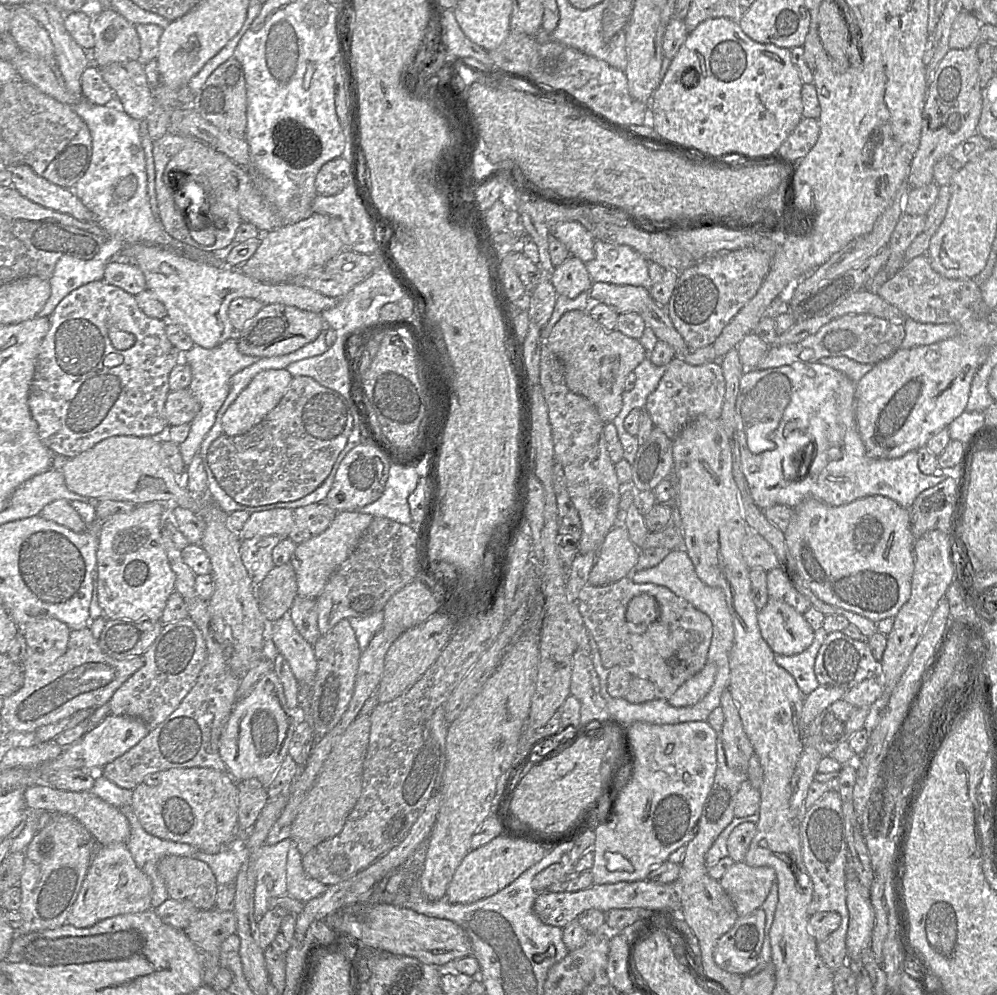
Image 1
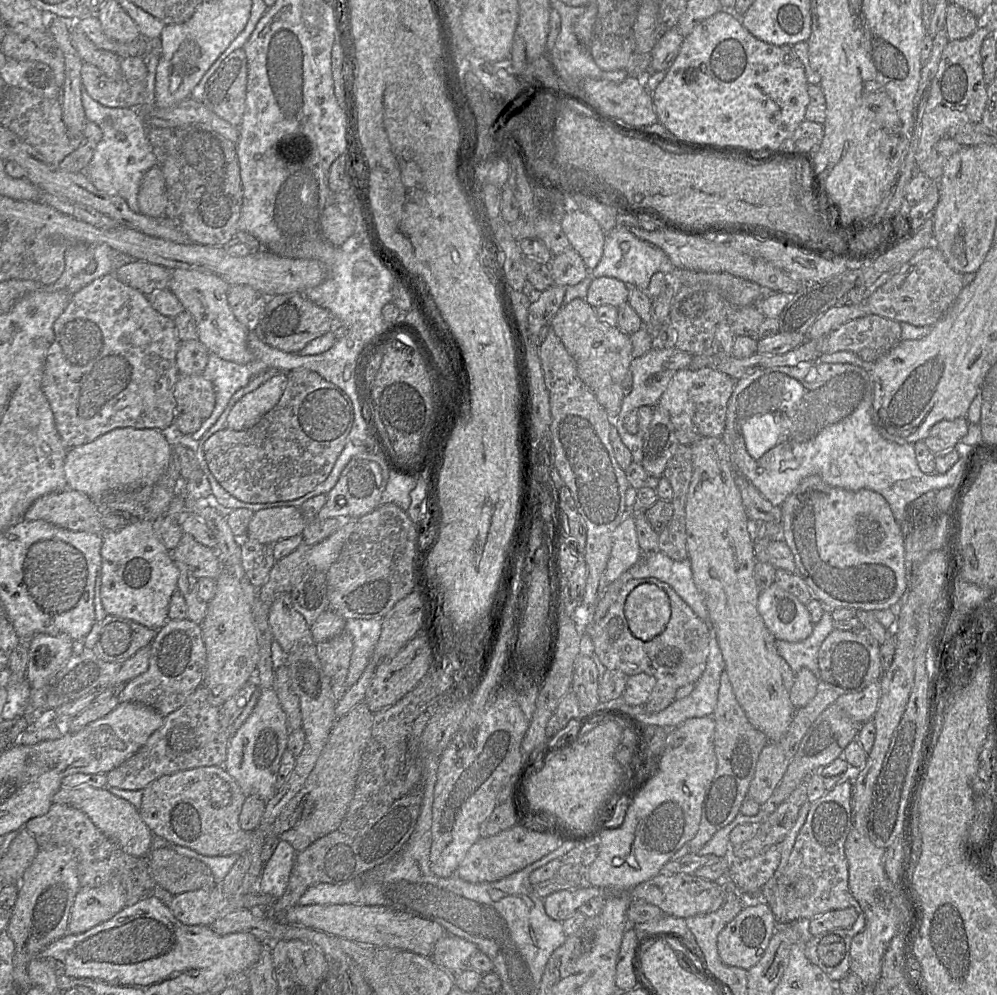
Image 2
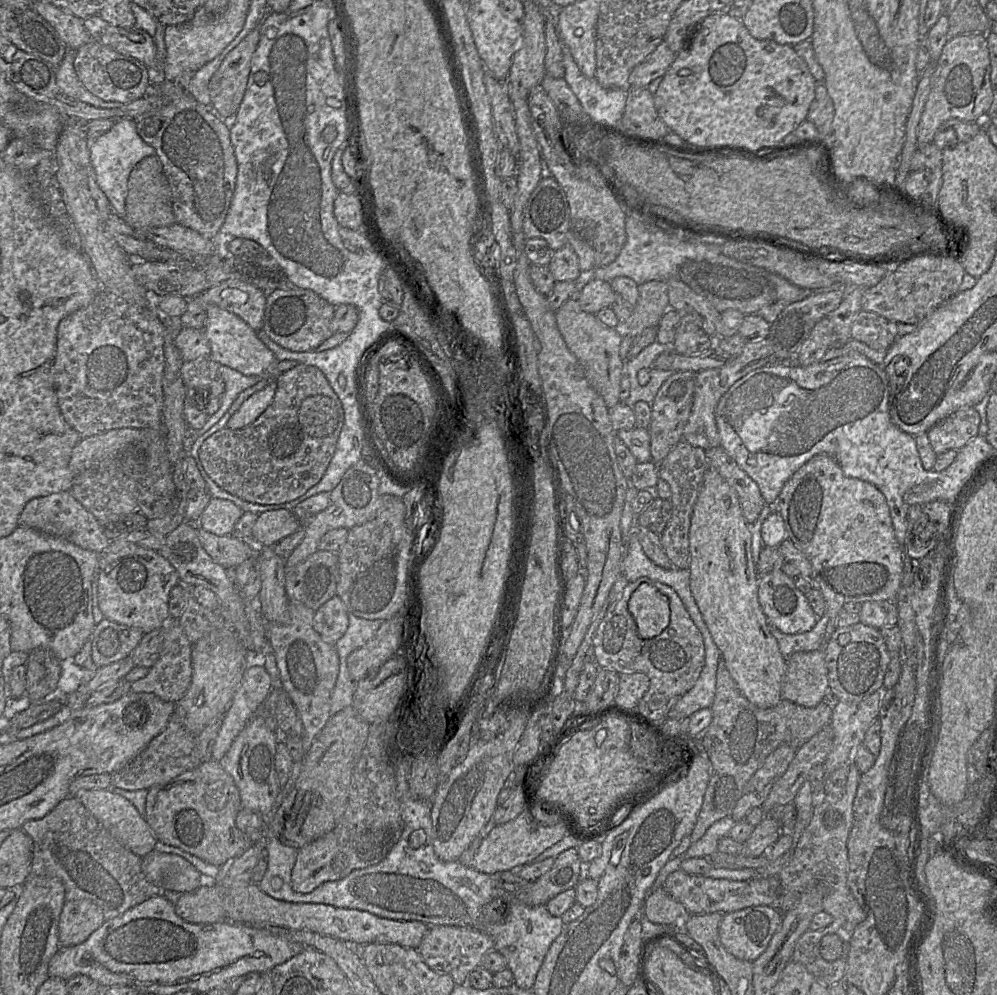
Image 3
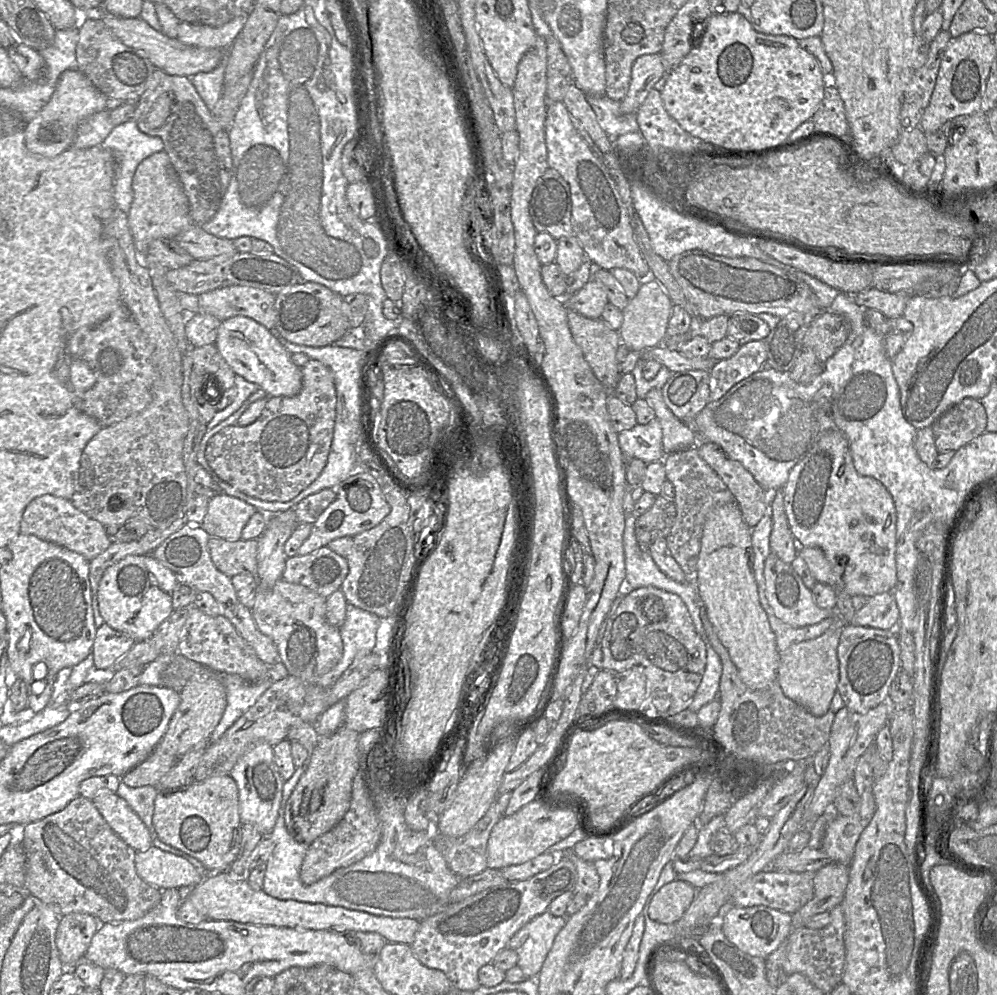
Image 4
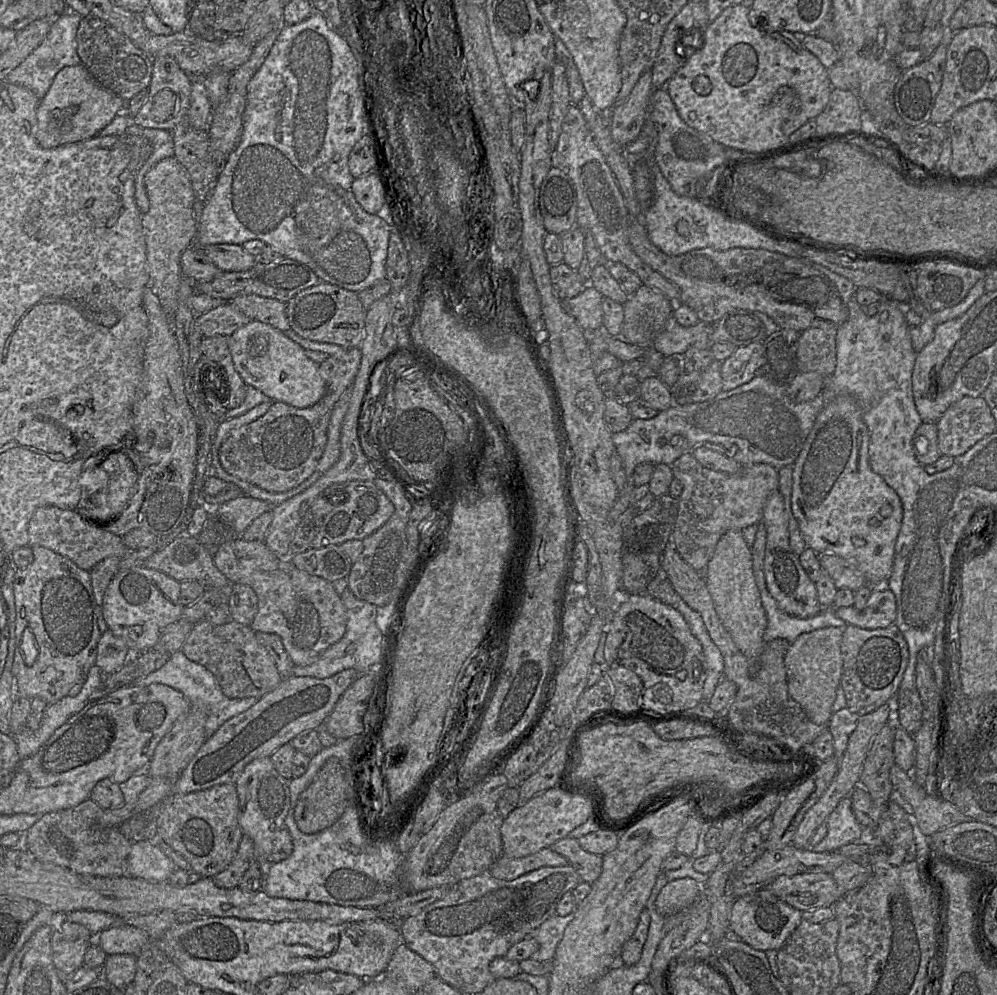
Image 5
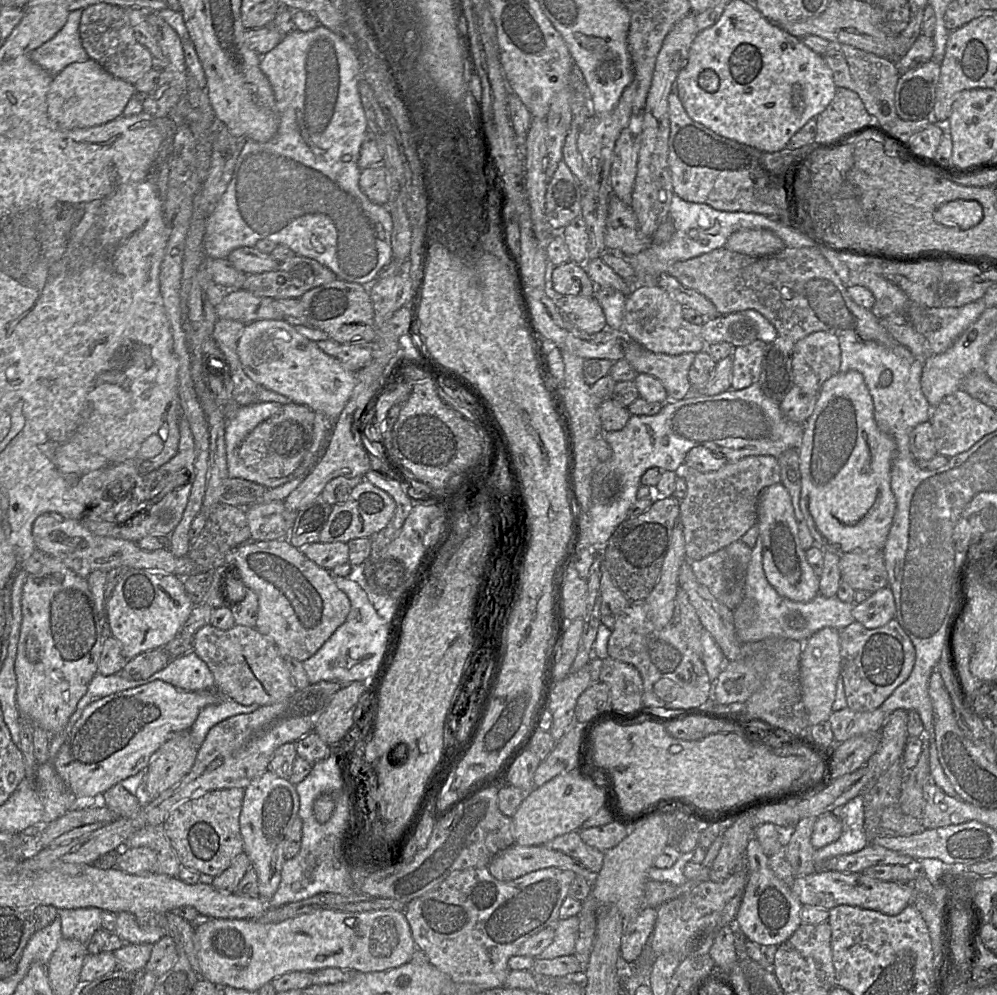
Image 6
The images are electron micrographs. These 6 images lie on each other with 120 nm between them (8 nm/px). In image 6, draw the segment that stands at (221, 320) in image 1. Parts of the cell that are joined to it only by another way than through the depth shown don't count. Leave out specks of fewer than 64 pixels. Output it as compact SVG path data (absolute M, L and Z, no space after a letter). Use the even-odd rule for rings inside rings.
M257 320L246 324L238 341L237 353L243 371L255 383L288 397L292 403L305 405L314 412L322 412L333 422L333 427L356 385L355 372L346 369L336 357L323 352L316 342L299 334L285 320Z

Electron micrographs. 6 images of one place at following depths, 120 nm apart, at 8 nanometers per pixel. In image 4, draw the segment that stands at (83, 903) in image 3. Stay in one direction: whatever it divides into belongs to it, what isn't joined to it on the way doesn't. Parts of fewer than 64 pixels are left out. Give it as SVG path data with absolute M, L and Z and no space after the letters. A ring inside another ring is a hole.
M69 913L61 917L56 931L56 946L66 968L74 968L85 955L98 930L97 918L85 913Z

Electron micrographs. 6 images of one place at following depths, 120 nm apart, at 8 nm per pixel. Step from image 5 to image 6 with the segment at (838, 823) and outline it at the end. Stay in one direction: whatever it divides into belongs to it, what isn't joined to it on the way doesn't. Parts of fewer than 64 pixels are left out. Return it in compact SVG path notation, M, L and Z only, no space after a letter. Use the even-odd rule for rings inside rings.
M863 794L854 797L846 804L844 804L842 807L833 810L832 813L838 816L838 818L841 820L842 833L839 839L836 840L835 842L830 843L823 848L815 849L814 862L816 865L816 871L828 871L828 870L822 870L822 863L825 860L828 860L835 856L851 854L860 851L870 843L864 827L865 814L864 814Z

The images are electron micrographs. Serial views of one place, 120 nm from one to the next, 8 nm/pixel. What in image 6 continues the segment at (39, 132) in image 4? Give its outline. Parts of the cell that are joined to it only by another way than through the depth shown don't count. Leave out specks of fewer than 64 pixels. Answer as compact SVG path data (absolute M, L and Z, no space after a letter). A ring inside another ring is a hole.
M94 60L71 63L53 77L46 97L47 114L52 122L65 130L88 128L112 121L123 115L123 111L135 94L135 86L108 73Z

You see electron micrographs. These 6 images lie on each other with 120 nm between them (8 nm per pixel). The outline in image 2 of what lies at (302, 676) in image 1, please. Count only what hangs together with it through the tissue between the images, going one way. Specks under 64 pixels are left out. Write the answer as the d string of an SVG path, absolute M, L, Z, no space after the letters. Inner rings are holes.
M290 593L276 594L269 607L268 623L273 640L280 644L286 654L295 644L316 644L305 619L294 609Z

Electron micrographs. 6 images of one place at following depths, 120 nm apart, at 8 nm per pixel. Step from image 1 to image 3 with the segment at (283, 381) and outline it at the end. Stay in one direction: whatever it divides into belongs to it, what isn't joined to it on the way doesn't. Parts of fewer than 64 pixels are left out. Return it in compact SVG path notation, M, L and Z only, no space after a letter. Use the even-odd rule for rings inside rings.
M276 380L269 382L263 389L247 398L231 416L226 427L242 429L253 423L270 405L276 392Z

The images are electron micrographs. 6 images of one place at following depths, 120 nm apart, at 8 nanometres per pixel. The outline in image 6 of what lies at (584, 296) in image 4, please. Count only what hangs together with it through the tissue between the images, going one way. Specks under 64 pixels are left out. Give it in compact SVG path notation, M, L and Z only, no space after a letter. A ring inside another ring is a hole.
M556 296L556 306L562 317L582 332L596 334L607 328L603 310L593 296Z

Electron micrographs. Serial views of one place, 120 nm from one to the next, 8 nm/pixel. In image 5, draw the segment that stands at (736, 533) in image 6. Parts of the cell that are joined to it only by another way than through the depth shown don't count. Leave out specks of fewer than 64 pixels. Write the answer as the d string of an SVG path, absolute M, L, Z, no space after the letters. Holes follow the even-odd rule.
M688 452L670 467L674 478L682 485L682 492L678 498L678 513L669 544L697 572L705 571L719 539L728 530L743 530L758 524L767 498L778 491L778 470L769 464L742 466L738 472L729 474L702 466Z

